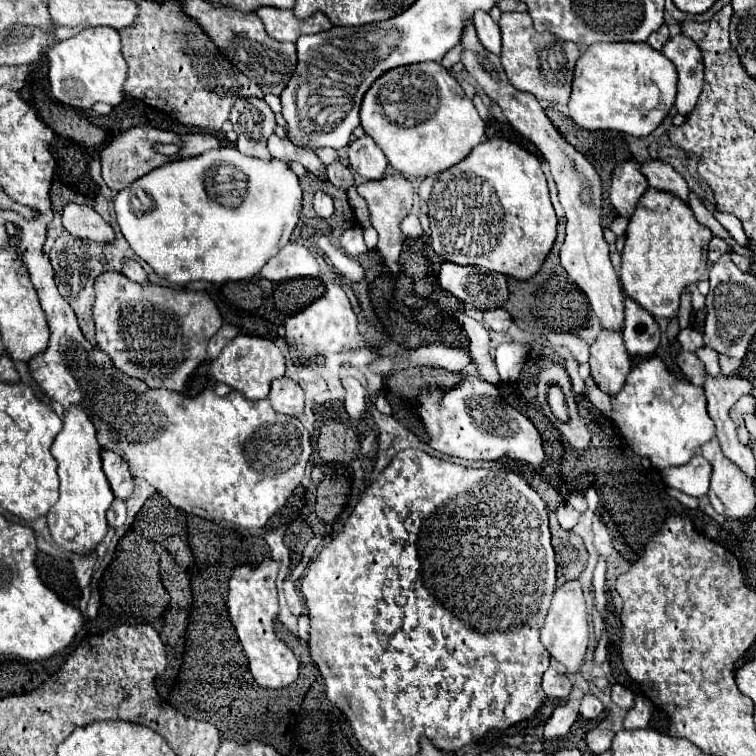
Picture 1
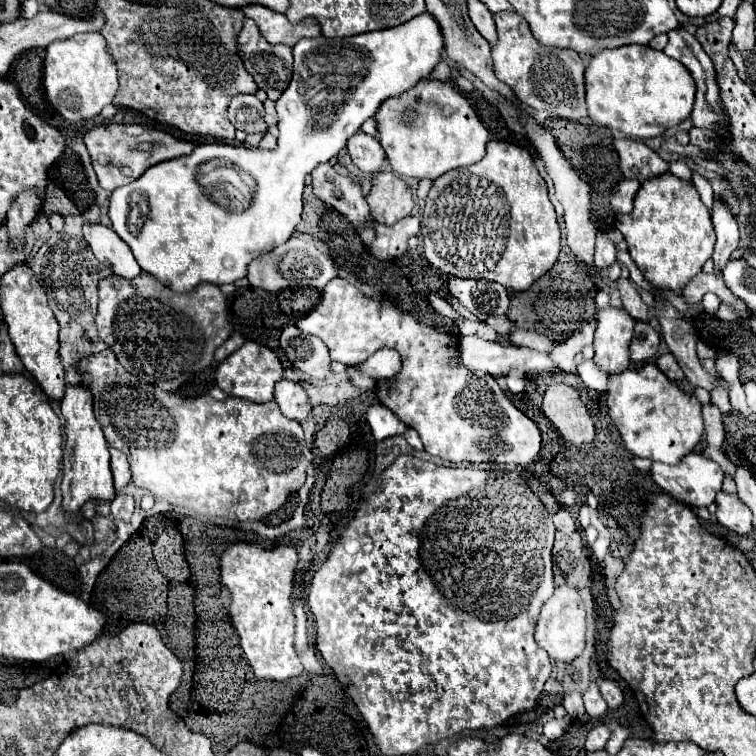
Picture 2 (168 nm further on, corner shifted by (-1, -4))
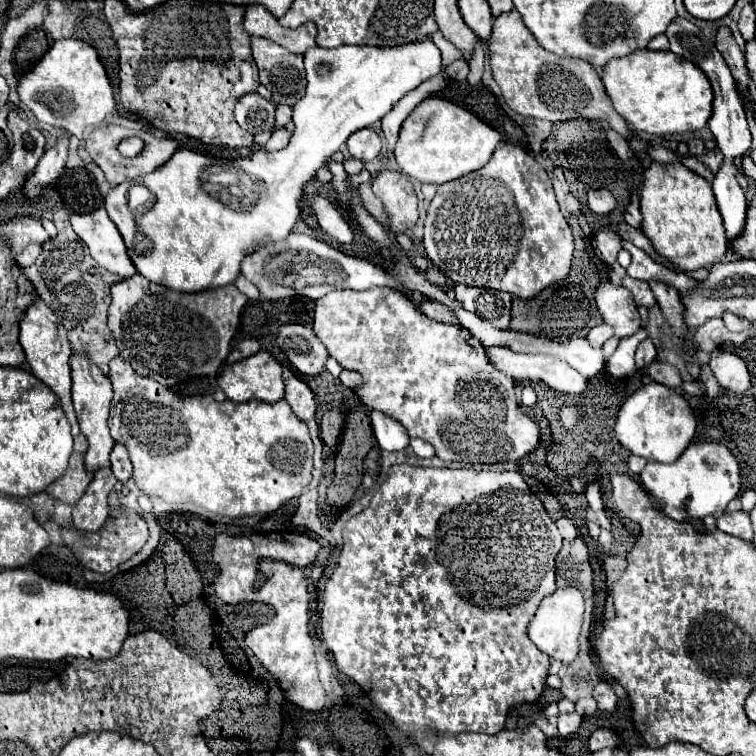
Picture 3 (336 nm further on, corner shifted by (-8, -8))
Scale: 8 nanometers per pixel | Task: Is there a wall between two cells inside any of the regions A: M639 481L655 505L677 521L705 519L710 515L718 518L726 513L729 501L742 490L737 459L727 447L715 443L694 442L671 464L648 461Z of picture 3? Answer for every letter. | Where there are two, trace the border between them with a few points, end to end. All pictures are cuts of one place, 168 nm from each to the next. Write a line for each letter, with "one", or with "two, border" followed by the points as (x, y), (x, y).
A: one

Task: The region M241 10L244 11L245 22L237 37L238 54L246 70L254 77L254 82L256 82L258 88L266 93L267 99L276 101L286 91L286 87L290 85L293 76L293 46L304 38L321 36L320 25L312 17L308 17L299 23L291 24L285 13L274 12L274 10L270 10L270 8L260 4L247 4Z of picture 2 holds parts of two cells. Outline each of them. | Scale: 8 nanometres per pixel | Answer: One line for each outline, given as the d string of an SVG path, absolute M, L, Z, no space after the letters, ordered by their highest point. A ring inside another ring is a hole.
M247 4L241 10L244 11L245 19L255 22L255 26L270 44L293 47L304 38L321 36L320 25L312 17L291 24L285 13L274 12L260 4Z
M245 19L237 37L238 54L244 67L254 77L254 82L262 89L267 99L276 101L286 91L293 76L293 47L270 44L264 39L255 22Z

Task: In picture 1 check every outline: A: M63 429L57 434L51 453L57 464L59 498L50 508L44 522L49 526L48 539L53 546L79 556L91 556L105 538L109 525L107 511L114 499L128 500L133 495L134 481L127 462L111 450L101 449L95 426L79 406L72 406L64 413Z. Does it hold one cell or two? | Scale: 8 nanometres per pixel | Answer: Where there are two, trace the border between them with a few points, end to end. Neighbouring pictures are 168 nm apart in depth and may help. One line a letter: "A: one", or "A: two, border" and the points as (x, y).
A: two, border (102, 449), (99, 455), (102, 472), (115, 498)

